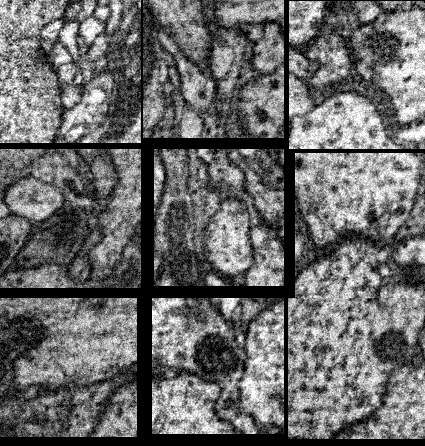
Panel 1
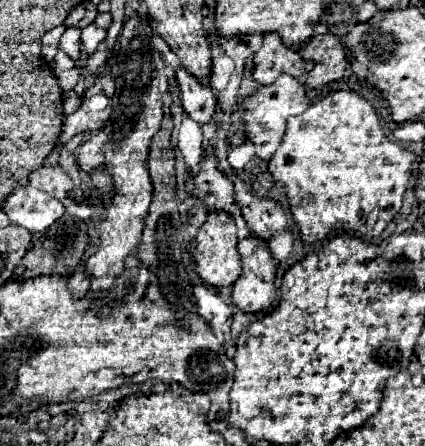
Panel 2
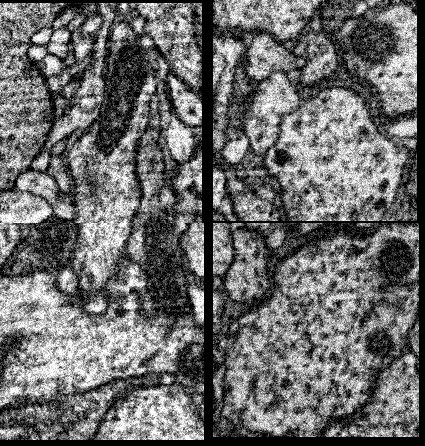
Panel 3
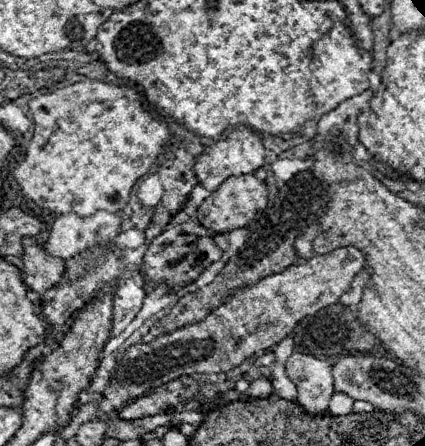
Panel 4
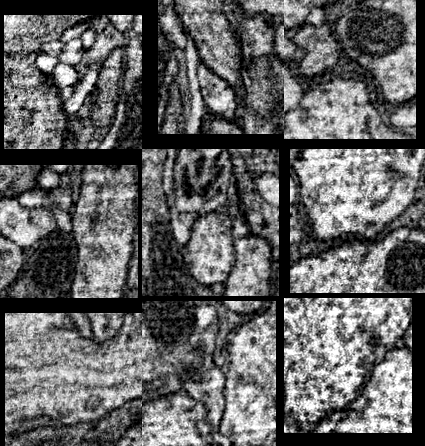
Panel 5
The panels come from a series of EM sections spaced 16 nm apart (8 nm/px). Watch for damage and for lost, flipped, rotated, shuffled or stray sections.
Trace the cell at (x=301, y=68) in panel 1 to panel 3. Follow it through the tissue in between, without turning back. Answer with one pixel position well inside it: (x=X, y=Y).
(x=265, y=55)

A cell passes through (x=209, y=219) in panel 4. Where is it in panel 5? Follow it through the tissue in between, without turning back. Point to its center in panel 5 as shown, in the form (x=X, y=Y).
(x=209, y=256)

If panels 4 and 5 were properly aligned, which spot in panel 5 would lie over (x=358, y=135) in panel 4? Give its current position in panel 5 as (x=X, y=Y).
(x=188, y=395)

